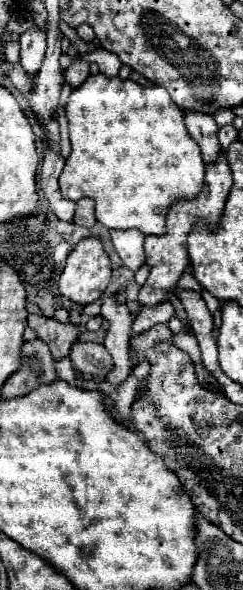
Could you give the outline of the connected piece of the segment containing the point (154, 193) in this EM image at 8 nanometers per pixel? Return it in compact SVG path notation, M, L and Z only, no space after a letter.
M103 74L89 76L71 98L65 108L71 134L71 156L59 176L61 194L73 202L81 198L93 198L97 220L107 228L129 230L137 228L143 234L165 234L165 216L177 200L191 200L203 188L205 164L197 142L189 136L183 112L169 100L169 92L157 86L139 86L131 80L107 78Z

